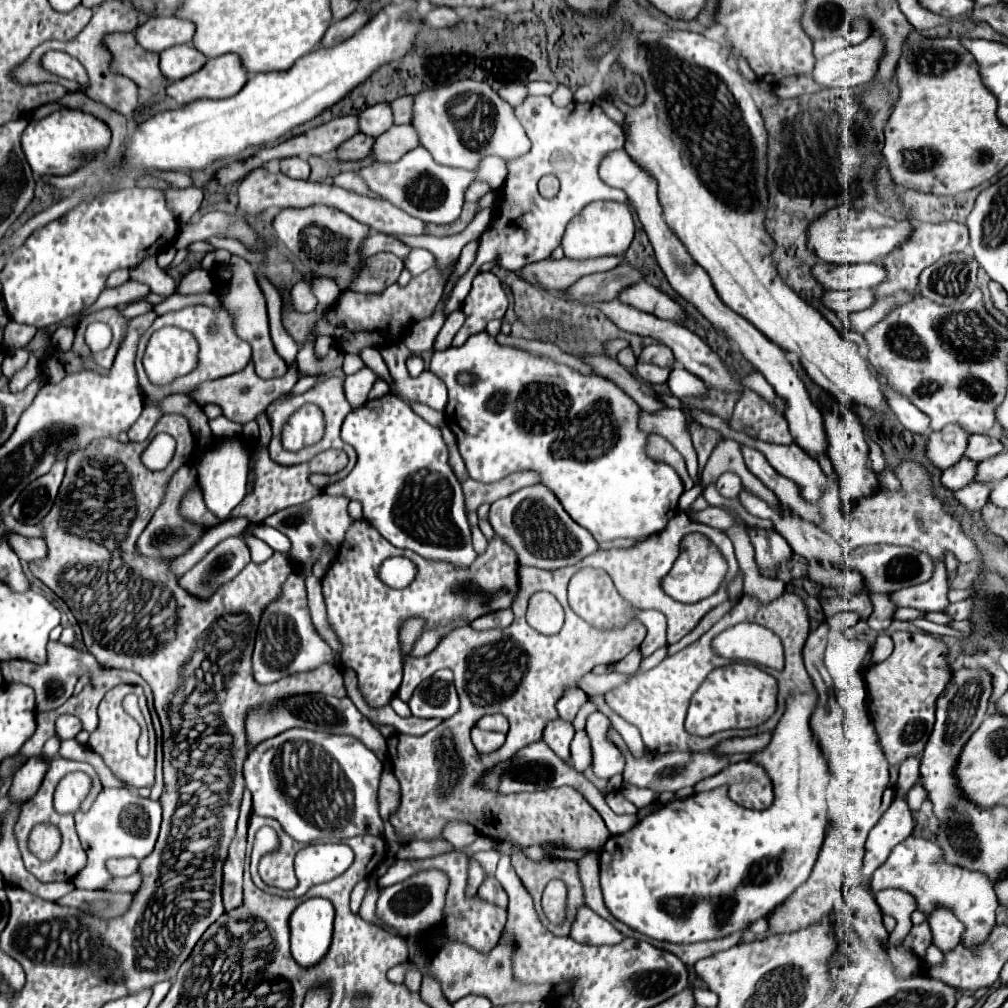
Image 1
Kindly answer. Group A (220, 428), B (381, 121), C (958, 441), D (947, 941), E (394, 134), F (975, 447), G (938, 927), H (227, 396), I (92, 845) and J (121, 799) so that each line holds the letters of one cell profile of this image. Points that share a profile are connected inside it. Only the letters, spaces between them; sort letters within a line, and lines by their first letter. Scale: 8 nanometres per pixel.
A
B
C
D G
E
F
H
I J

